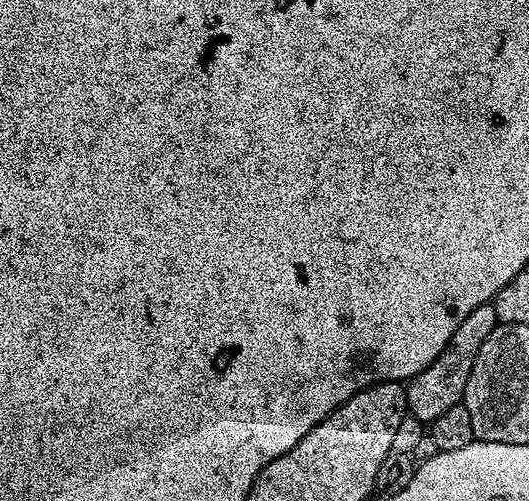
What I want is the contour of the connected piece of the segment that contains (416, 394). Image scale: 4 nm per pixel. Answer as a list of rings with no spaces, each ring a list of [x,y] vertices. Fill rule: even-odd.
[[[491,303],[478,306],[467,318],[454,330],[450,342],[422,370],[407,381],[406,391],[408,394],[408,410],[412,417],[421,422],[430,422],[434,418],[439,418],[450,406],[461,403],[466,390],[466,382],[470,378],[470,370],[474,370],[474,358],[478,358],[478,350],[482,350],[482,342],[490,338],[490,334],[496,329],[498,321],[496,318],[496,309]]]

